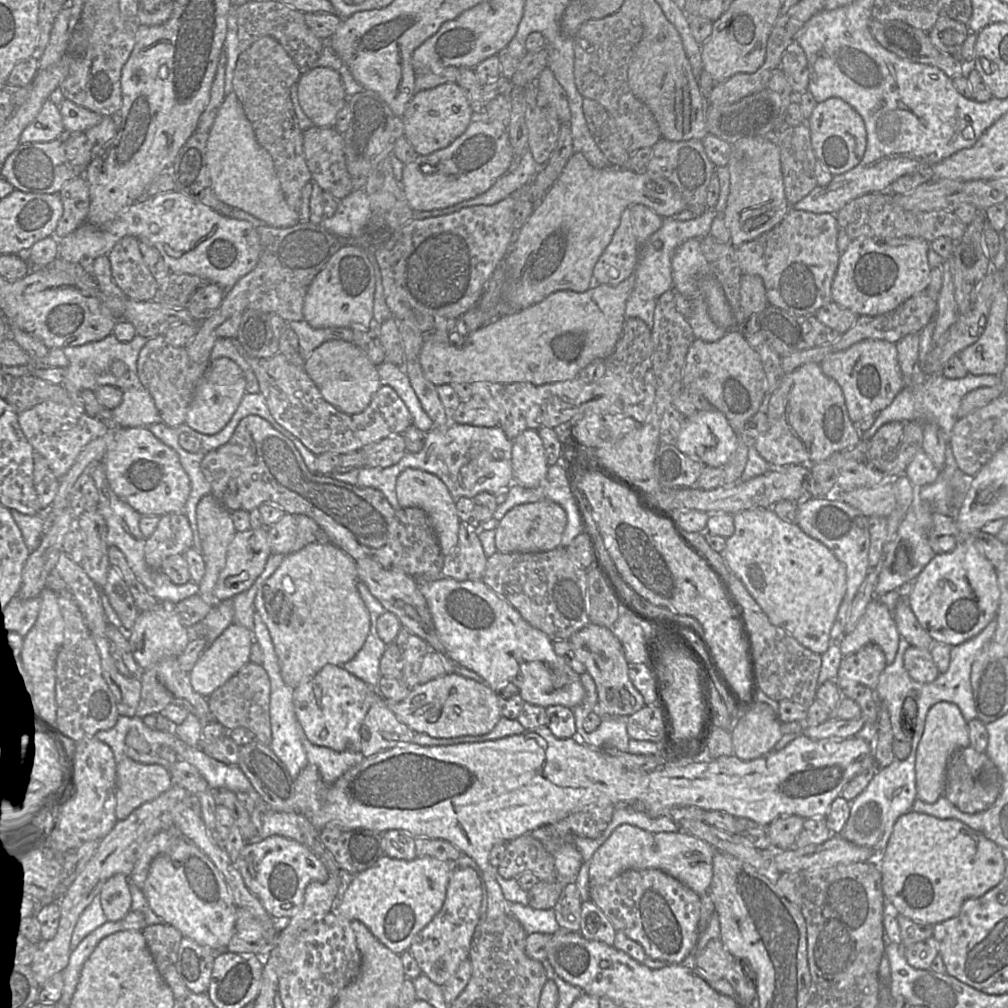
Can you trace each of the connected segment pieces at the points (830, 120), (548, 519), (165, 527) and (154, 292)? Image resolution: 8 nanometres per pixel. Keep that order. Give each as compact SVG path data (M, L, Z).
M831 97L818 102L806 123L818 162L833 176L845 173L860 163L866 148L865 124L860 114L846 101Z
M542 499L516 505L505 514L495 529L497 551L502 553L539 553L556 549L561 546L566 524L565 510L552 500Z
M169 513L160 517L153 534L146 540L144 557L153 570L161 570L165 559L184 555L193 547L193 533L184 513Z
M123 237L107 256L112 277L127 298L135 301L157 299L159 285L144 262L137 238Z

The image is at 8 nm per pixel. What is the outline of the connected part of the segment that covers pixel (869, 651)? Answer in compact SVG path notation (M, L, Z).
M869 643L857 652L842 658L835 681L838 687L856 682L874 690L886 666L882 649L876 644Z

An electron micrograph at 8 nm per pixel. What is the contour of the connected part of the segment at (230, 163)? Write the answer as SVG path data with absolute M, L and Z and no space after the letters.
M235 92L225 96L218 110L209 131L206 159L212 189L219 200L263 220L270 227L288 228L300 222L299 212L286 202L271 155L257 142Z

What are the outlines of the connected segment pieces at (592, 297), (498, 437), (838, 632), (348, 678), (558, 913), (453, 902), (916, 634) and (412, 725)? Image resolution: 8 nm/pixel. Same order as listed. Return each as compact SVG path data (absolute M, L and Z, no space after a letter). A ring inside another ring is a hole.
M635 273L617 285L596 284L584 292L558 290L536 304L479 327L461 345L425 341L419 352L419 363L424 376L435 386L479 381L543 385L574 379L589 363L595 359L606 359L613 352L622 334L626 302L634 284Z
M450 421L444 427L433 426L425 433L422 449L416 453L406 451L396 464L385 468L360 468L356 486L379 490L394 509L400 509L396 495L397 478L406 468L416 468L440 478L455 502L461 497L473 499L481 492L496 495L513 483L512 445L513 441L499 426L473 426Z
M836 495L811 498L805 502L797 503L796 525L806 535L826 546L845 565L847 590L830 631L832 642L838 642L845 635L844 627L847 612L869 571L870 534L868 530L868 518L859 510L842 502Z
M326 665L315 676L299 685L293 693L295 715L308 740L338 752L361 752L362 725L379 692L342 666Z
M575 883L565 884L555 906L555 916L560 927L570 930L580 930L582 900Z
M453 864L440 911L414 936L409 947L409 953L416 960L422 974L435 984L443 987L460 963L469 958L472 936L481 920L481 902L482 890L476 871L471 867Z
M901 598L897 603L894 610L894 620L900 636L910 645L930 650L935 641L920 625L906 598Z
M449 671L443 676L411 689L408 696L397 703L387 702L396 717L415 733L433 738L455 738L489 733L501 715L499 697L483 681L477 681Z

